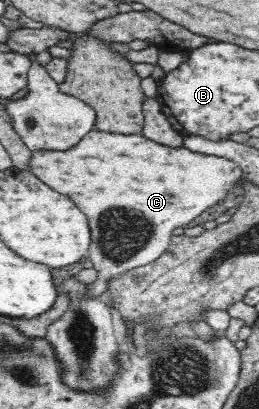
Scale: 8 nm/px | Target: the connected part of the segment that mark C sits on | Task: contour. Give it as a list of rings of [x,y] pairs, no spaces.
[[[96,128],[68,150],[32,149],[27,171],[55,192],[70,196],[86,214],[91,230],[88,256],[98,272],[86,290],[92,297],[104,297],[110,280],[156,260],[169,245],[172,230],[186,227],[202,212],[211,211],[218,202],[224,200],[227,190],[236,180],[241,178],[241,168],[230,159],[196,154],[186,147],[168,148],[156,144],[143,134],[124,134]]]

